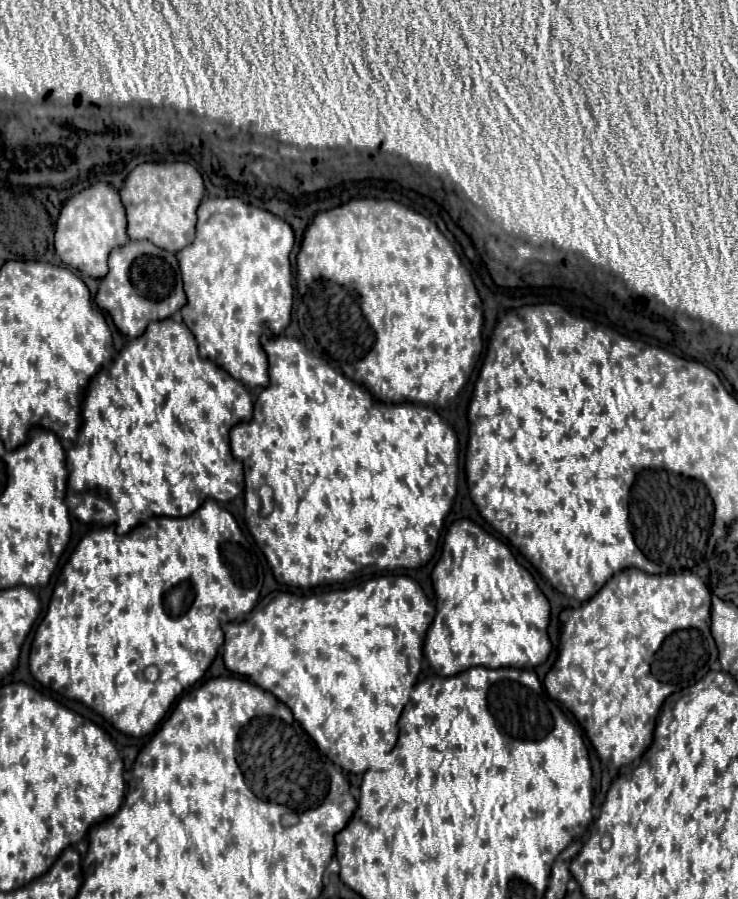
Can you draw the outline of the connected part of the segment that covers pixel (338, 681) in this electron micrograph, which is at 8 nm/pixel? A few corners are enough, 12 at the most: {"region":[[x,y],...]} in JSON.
{"region":[[407,575],[261,599],[223,661],[329,759],[397,743],[435,607]]}

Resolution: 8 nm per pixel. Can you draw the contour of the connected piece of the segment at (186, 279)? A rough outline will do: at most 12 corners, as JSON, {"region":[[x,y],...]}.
{"region":[[203,199],[177,253],[199,355],[269,383],[291,319],[293,229]]}

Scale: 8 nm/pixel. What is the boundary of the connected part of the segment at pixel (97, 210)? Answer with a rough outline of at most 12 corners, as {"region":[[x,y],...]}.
{"region":[[95,183],[57,217],[57,257],[101,279],[129,241],[119,193]]}

